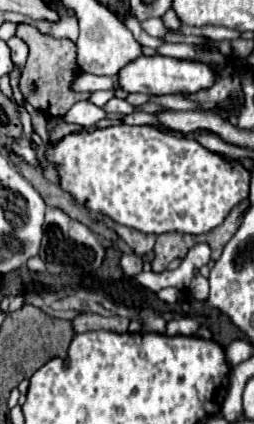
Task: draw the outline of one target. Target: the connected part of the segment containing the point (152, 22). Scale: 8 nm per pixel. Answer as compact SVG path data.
M145 19L145 21L141 23L141 27L143 27L151 37L163 37L163 35L167 33L167 29L165 29L165 25L163 25L161 19Z

